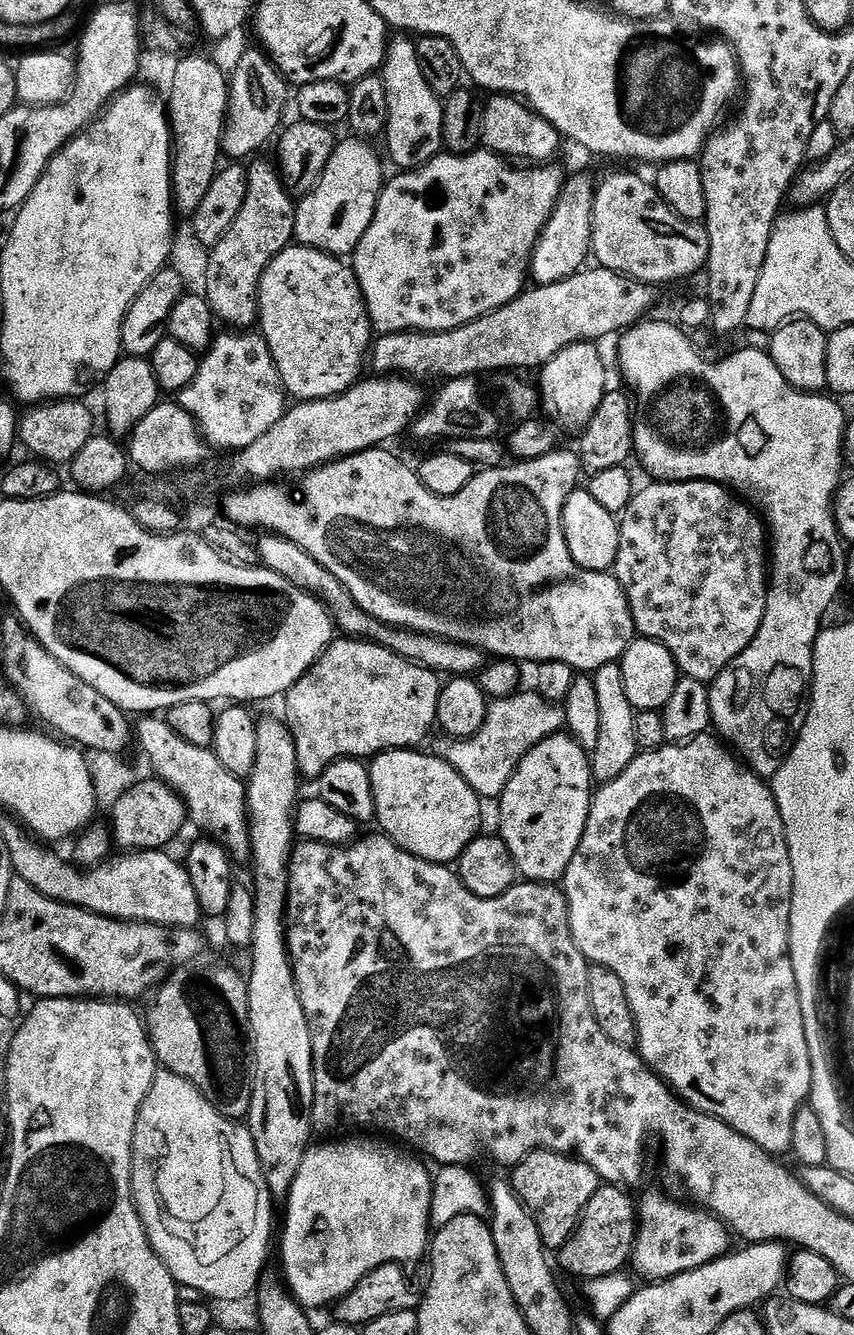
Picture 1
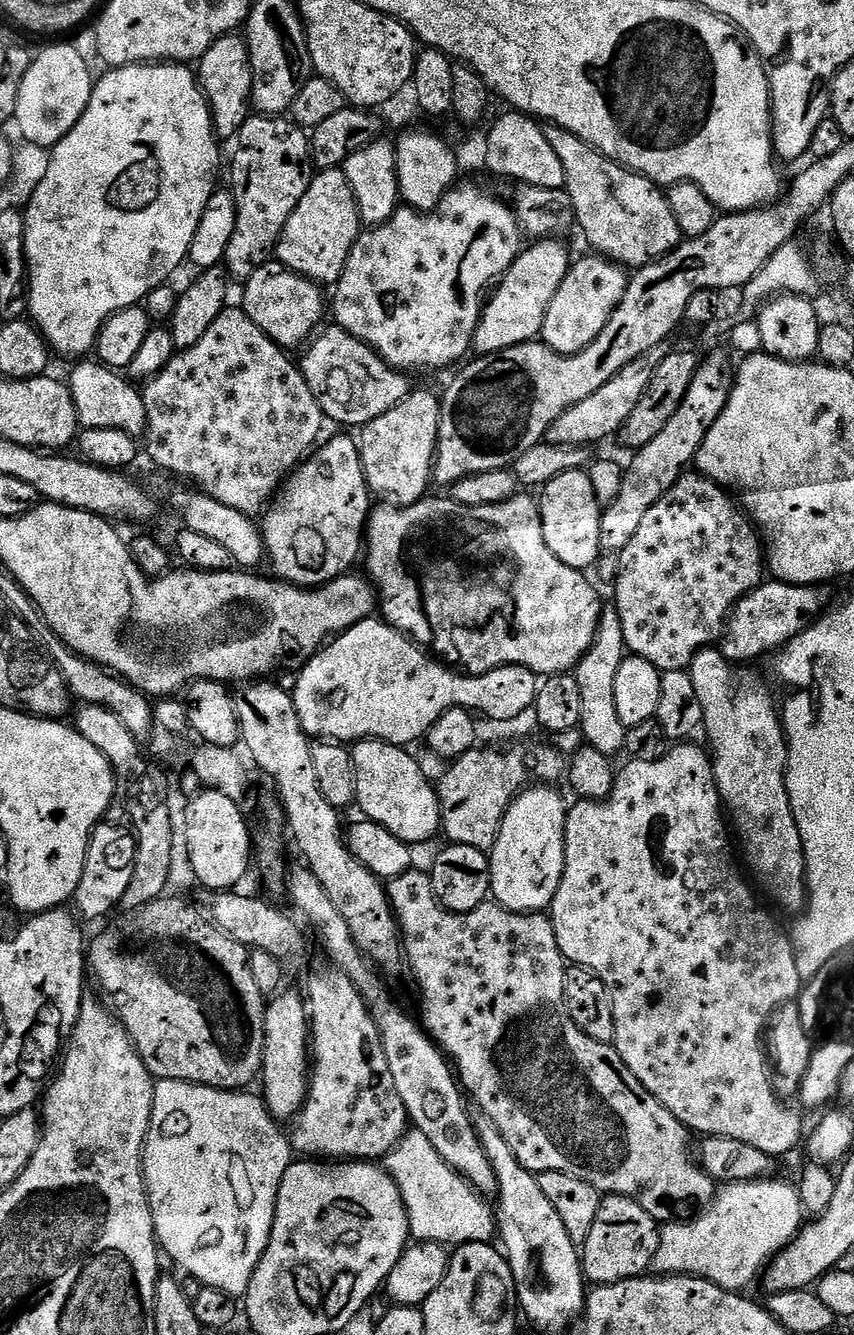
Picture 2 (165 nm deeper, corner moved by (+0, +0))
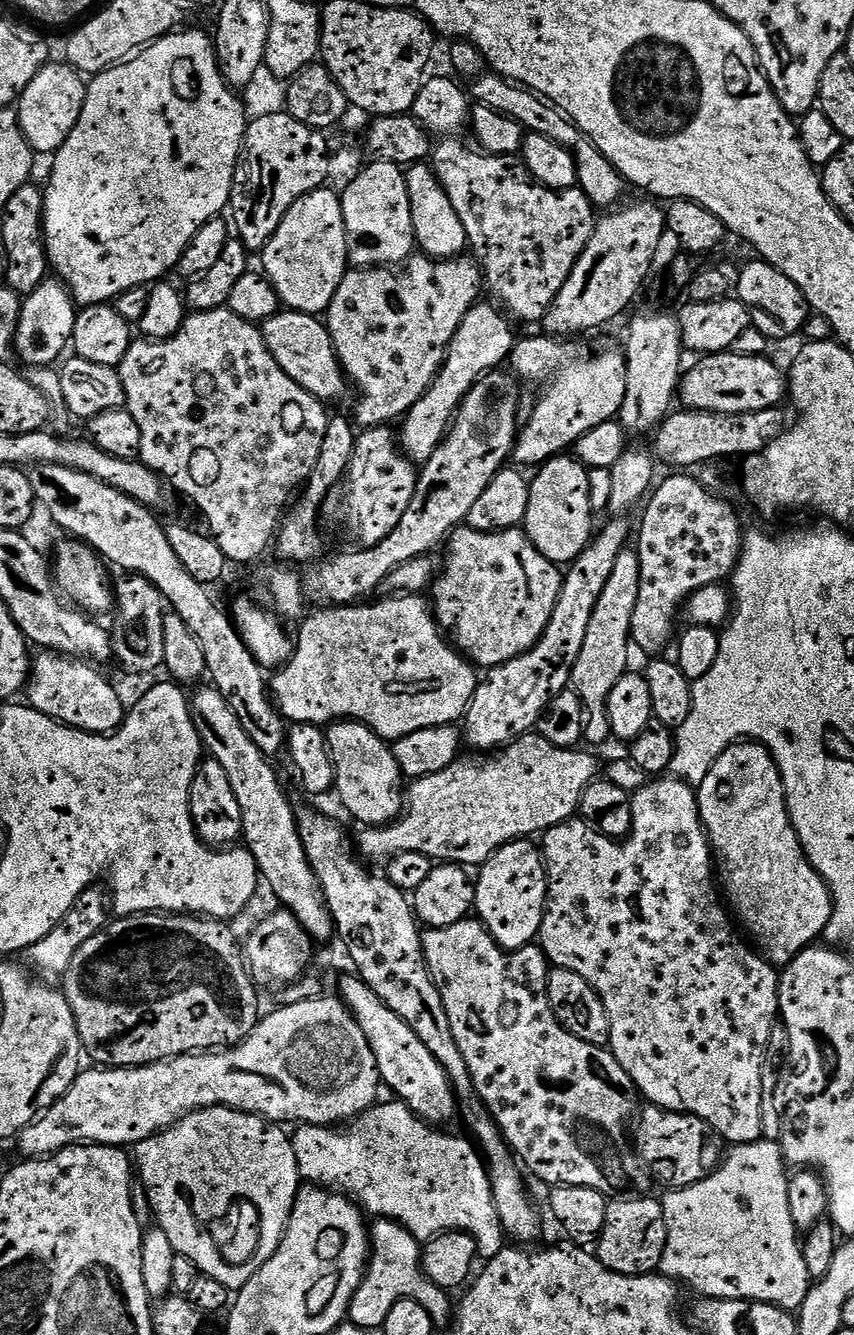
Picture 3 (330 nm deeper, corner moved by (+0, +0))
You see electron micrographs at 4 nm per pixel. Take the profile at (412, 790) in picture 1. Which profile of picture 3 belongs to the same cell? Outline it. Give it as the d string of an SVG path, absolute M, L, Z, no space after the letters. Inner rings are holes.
M336 722L327 729L326 739L332 754L334 765L334 792L340 795L344 808L356 820L361 820L364 826L383 826L392 823L401 815L406 804L406 792L400 789L402 773L396 753L385 741L381 740L372 729L355 722Z

